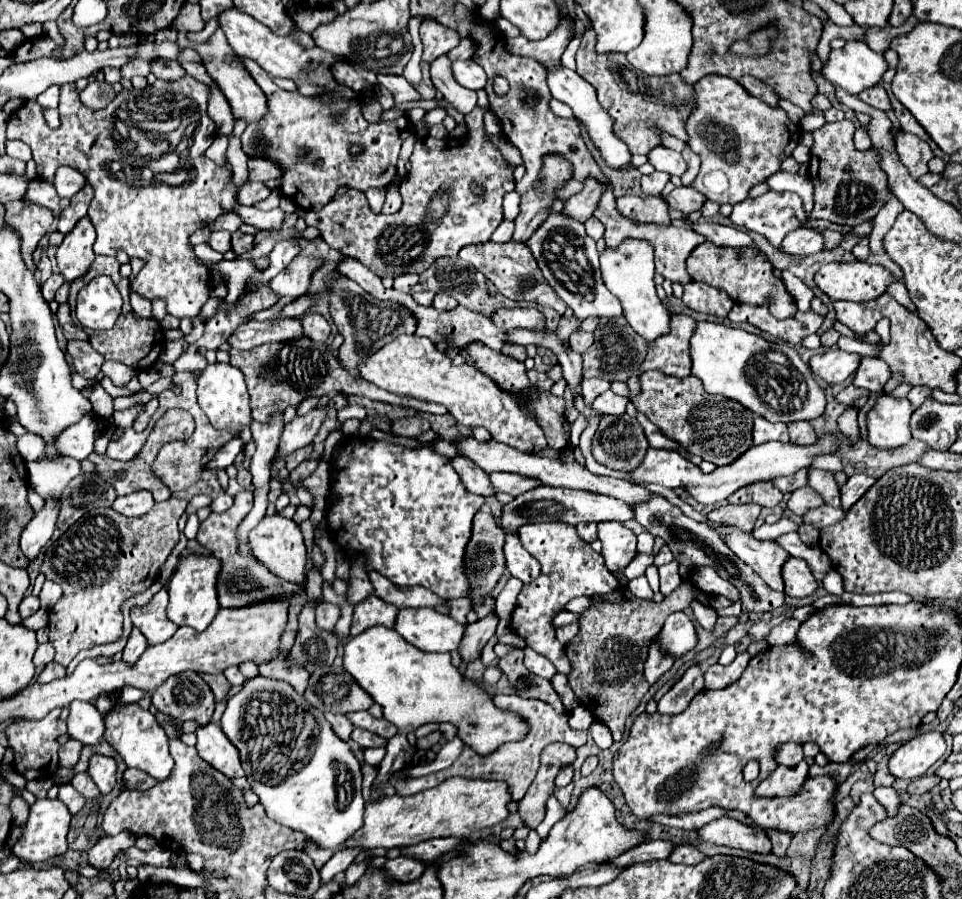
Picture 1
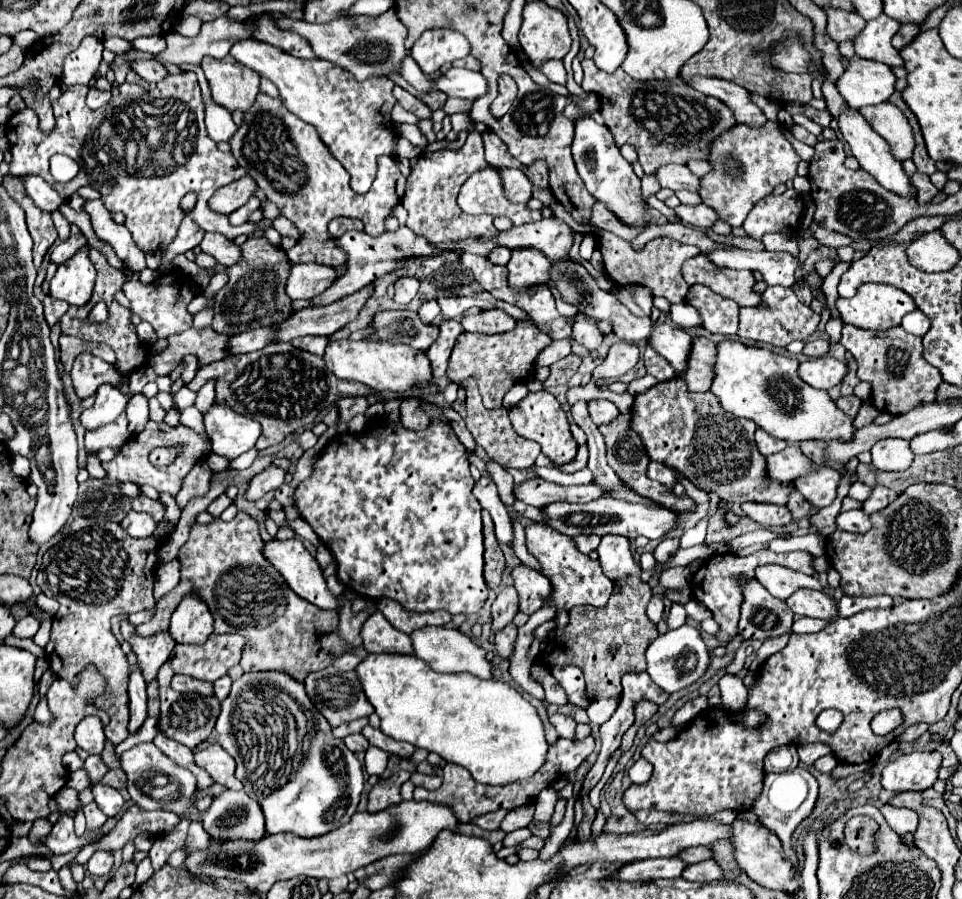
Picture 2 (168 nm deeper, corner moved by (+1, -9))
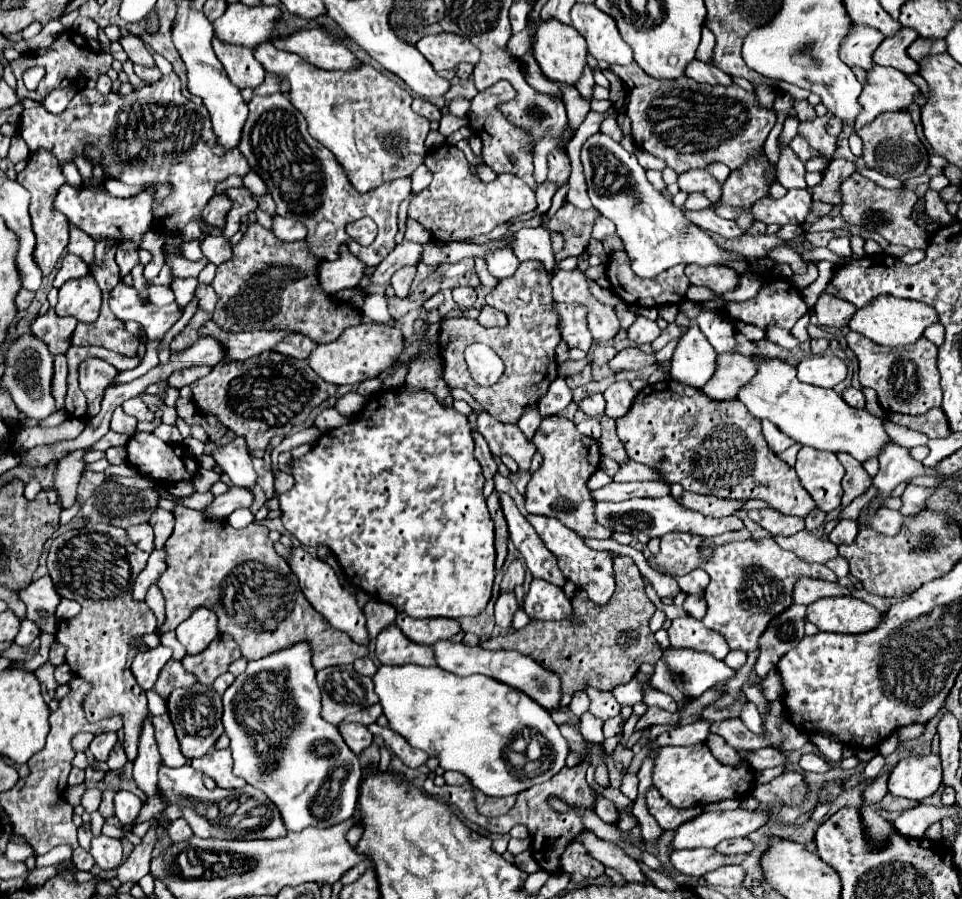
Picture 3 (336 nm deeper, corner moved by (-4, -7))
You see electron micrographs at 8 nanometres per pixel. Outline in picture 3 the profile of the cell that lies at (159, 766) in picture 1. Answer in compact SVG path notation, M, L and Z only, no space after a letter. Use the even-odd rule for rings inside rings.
M185 764L181 768L169 768L161 766L159 770L159 788L161 796L165 798L165 804L177 804L183 810L183 818L193 828L195 836L199 838L221 838L221 840L269 840L269 838L281 838L287 834L287 828L281 820L281 814L277 806L257 788L243 786L241 790L207 790L203 786L203 774L193 770L191 764ZM233 798L235 808L233 810L205 810L209 806L219 806L223 800Z

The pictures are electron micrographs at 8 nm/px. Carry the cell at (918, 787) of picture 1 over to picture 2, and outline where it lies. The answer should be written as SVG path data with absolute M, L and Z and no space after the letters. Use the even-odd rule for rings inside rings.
M900 792L900 794L896 794L896 796L890 800L890 804L918 810L920 804L922 804L922 796L920 796L920 792Z

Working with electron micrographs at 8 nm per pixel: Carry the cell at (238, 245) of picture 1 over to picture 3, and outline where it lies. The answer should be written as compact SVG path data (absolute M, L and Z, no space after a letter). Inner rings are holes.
M205 236L201 240L201 250L203 250L205 258L217 266L223 264L225 260L229 260L229 256L231 256L231 244L223 236Z

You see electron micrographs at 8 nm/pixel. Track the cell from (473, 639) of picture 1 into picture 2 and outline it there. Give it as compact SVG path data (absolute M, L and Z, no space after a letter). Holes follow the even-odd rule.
M514 586L500 590L498 598L492 604L492 614L494 614L494 622L492 622L492 632L500 632L506 624L512 622L512 618L518 612L518 598L516 598L516 590Z

